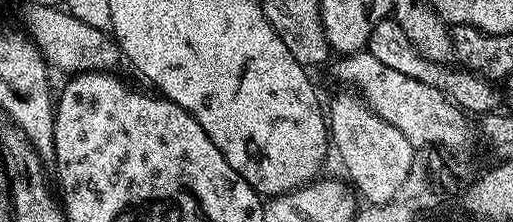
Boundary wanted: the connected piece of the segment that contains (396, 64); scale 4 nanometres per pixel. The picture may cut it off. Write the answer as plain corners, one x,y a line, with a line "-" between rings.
387,17
379,24
375,24
374,30
371,32
371,38
367,43
366,49
373,54
379,62
385,66
392,67
393,70
400,71
406,77
416,78
417,81
432,84
435,87
444,86
447,94
458,104
463,111
474,114
490,113
496,106
497,98
493,90
494,85
487,81
484,77
476,75
474,72
466,70
458,70
459,72
449,72
445,76
445,69
440,63
431,62
420,55
411,44
406,32
401,28
400,24
394,17

